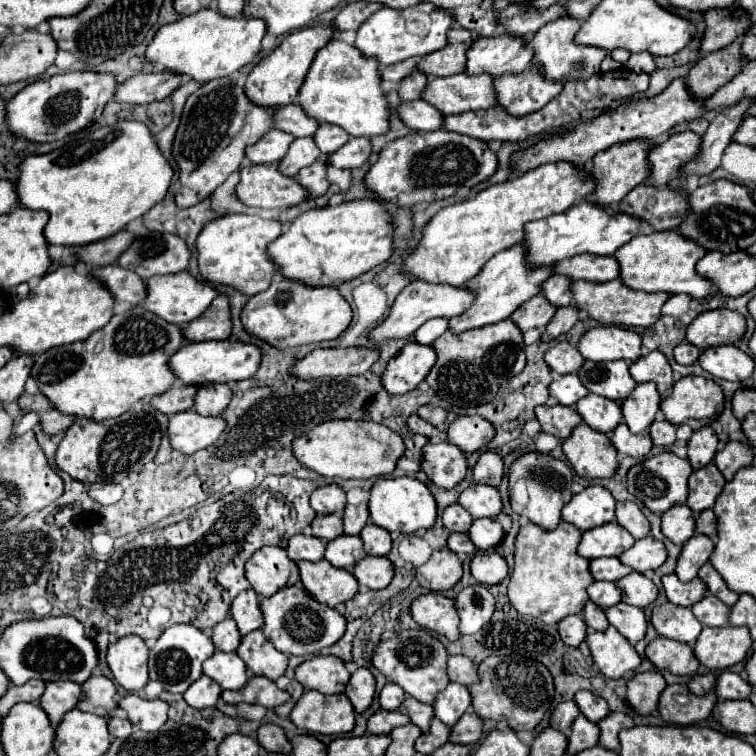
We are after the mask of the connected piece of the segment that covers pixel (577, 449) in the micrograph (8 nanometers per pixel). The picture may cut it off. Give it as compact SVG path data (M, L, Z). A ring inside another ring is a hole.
M584 423L578 425L568 439L564 439L564 455L580 477L612 477L618 467L616 449L610 437Z

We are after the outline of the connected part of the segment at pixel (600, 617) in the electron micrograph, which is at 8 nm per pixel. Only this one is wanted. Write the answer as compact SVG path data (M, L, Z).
M588 601L584 605L584 611L582 611L582 619L586 621L586 625L594 631L604 631L608 627L608 619L604 615L604 609L600 609L596 603Z

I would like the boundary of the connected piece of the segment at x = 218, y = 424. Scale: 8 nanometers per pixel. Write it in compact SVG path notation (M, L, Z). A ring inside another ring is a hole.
M190 409L170 417L168 437L176 451L184 455L192 455L204 447L210 447L224 429L226 423L222 415L204 417L194 409Z

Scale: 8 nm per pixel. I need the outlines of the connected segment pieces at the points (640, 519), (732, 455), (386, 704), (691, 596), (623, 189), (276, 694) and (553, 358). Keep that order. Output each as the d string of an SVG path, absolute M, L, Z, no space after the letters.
M618 501L616 503L616 521L628 533L632 533L632 537L636 537L636 539L642 539L650 531L648 519L640 511L640 507L636 503L632 503L632 501Z
M730 441L724 449L720 449L714 457L714 465L720 469L720 473L726 477L726 481L730 481L734 477L734 473L742 467L752 465L752 449L746 443L740 441Z
M386 683L386 685L382 687L382 691L378 693L378 703L380 703L382 709L394 711L394 709L400 707L400 703L404 701L404 697L406 697L404 691L402 691L396 683Z
M664 575L662 577L662 585L664 585L664 591L666 591L666 597L670 603L686 603L686 607L690 607L688 603L696 603L704 597L706 593L706 585L700 581L700 579L692 579L688 583L682 583L678 581L676 575Z
M632 139L632 141L624 141L624 143L616 143L610 149L598 153L592 159L592 175L596 177L596 191L590 197L590 201L598 203L598 205L610 205L616 207L636 185L648 181L650 177L650 161L648 161L648 153L654 145L648 139Z
M250 677L248 683L238 691L222 691L222 699L282 699L290 695L278 689L268 677Z
M562 341L562 343L556 343L552 349L546 351L544 361L546 361L548 367L554 369L556 373L566 375L566 373L576 373L576 371L580 369L584 357L578 353L576 347L572 347L570 343Z

